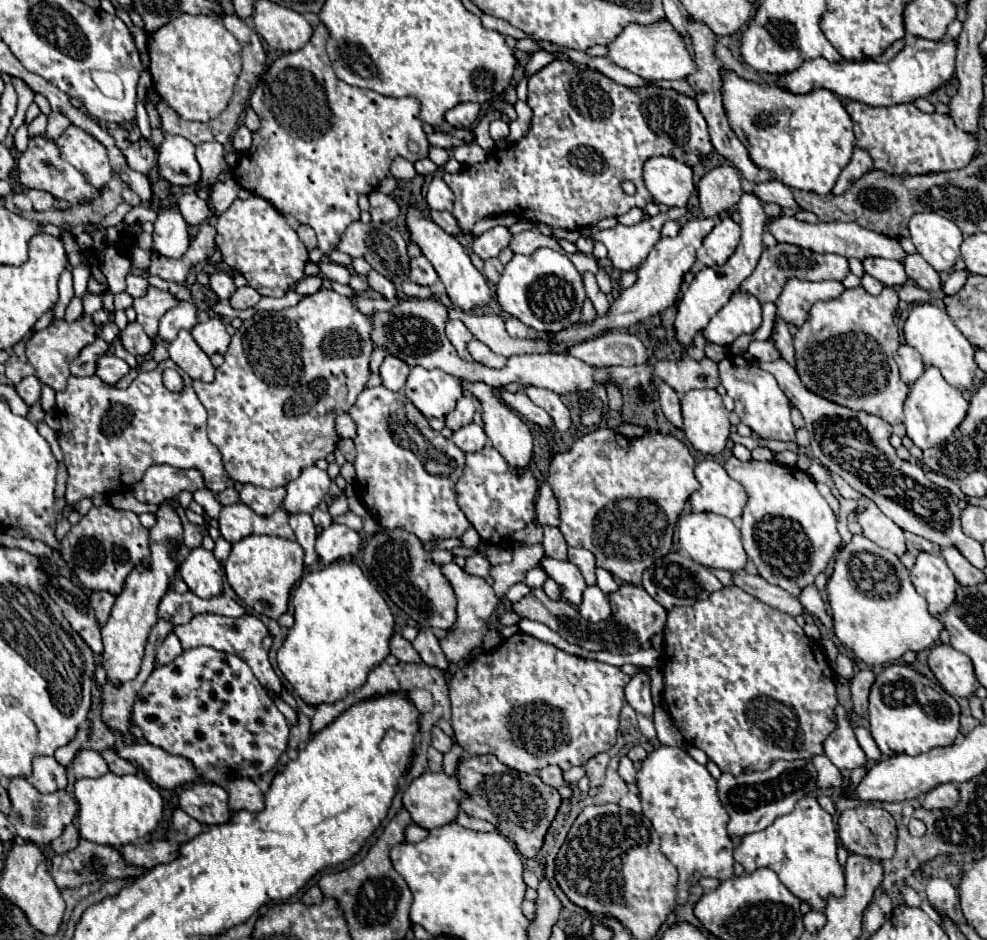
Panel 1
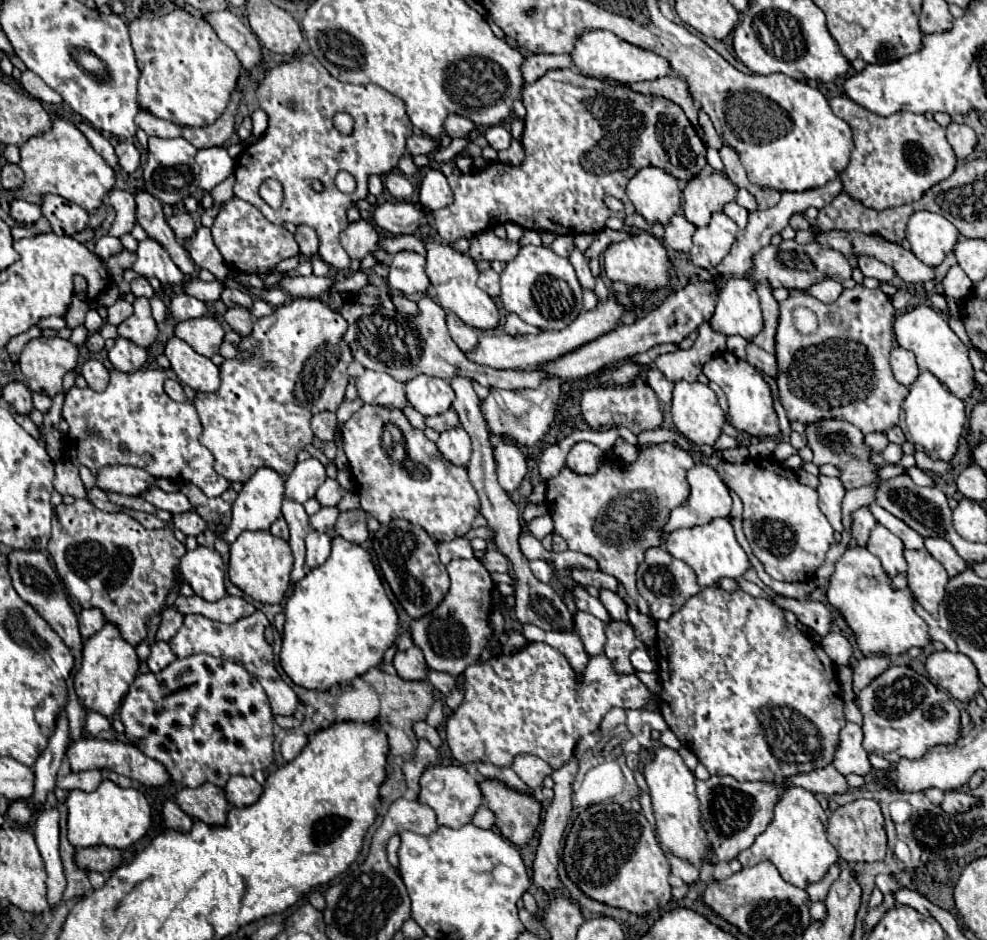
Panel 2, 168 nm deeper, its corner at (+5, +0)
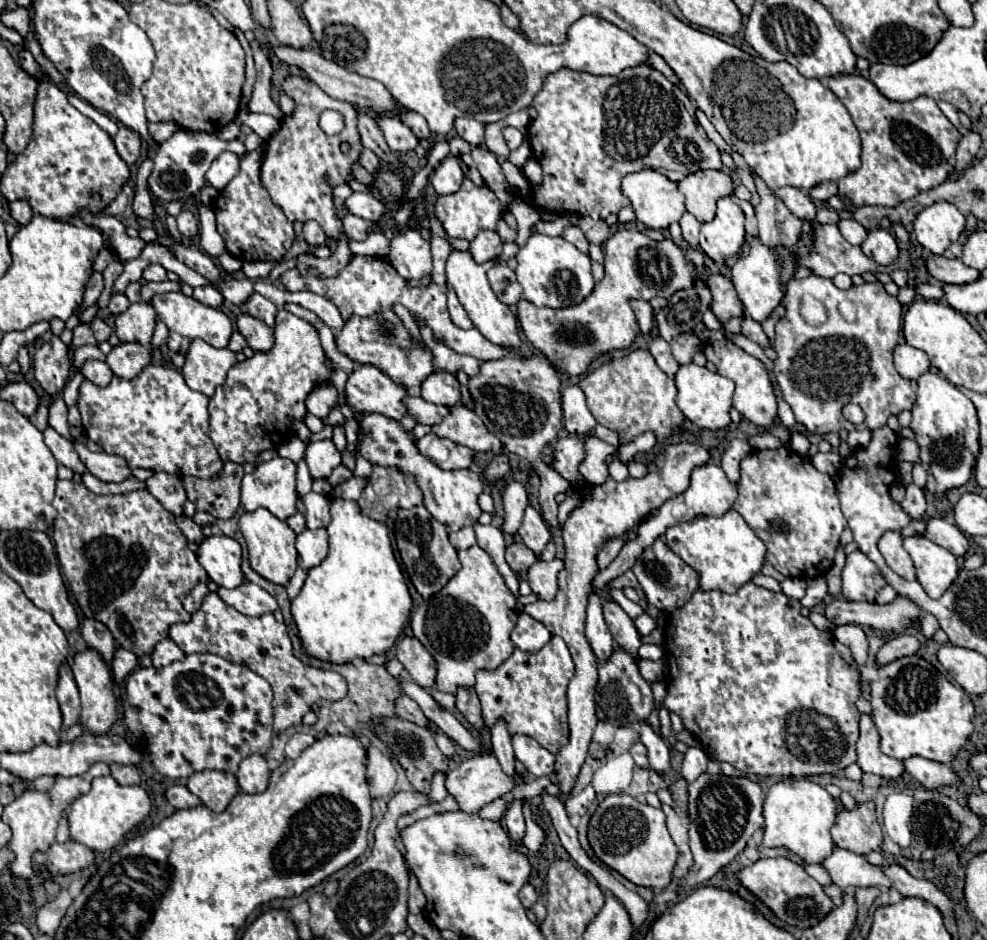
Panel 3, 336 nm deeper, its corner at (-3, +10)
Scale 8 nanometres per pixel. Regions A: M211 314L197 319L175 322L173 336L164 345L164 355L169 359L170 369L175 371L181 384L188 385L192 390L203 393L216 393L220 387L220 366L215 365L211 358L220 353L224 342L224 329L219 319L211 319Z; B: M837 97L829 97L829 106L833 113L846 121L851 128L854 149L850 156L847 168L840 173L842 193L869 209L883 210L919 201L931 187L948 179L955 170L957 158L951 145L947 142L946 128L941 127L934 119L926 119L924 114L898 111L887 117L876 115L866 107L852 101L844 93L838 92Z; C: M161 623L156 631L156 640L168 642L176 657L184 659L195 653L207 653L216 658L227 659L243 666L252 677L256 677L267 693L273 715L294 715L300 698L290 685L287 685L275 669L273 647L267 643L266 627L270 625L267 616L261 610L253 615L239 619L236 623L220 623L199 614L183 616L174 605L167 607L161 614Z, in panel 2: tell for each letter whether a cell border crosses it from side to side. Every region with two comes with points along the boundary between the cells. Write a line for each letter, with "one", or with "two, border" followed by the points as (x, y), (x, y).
A: two, border (173, 336), (182, 338), (197, 352), (210, 358)
B: one
C: two, border (184, 616), (182, 624), (168, 641)

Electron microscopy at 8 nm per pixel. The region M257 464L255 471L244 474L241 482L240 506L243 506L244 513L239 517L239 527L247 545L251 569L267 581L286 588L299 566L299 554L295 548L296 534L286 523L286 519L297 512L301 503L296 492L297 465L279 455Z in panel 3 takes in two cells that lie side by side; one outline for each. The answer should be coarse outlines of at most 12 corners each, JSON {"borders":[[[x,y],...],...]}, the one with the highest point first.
{"borders":[[[275,455],[244,474],[240,506],[286,521],[300,508],[297,465]],[[265,508],[242,513],[251,569],[286,588],[295,531]]]}

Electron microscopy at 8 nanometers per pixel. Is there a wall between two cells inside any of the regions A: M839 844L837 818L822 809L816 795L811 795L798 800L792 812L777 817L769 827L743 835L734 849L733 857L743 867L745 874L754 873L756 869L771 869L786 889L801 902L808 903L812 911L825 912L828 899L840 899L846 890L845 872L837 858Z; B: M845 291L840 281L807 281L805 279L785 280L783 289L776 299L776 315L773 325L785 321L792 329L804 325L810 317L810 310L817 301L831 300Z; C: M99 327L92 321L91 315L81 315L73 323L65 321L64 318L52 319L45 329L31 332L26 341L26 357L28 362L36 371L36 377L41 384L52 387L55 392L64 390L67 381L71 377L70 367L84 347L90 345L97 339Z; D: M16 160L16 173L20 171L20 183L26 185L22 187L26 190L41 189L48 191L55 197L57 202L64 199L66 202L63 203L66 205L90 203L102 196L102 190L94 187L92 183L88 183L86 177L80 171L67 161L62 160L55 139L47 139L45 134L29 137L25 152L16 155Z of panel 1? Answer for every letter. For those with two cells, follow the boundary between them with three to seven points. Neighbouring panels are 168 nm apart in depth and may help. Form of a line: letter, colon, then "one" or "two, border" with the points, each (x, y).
A: one
B: one
C: one
D: one

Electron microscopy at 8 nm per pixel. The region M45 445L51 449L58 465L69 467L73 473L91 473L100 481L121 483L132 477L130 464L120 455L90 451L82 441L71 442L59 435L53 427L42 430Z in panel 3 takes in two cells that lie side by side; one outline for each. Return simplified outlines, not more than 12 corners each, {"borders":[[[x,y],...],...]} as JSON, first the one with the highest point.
{"borders":[[[50,426],[42,433],[45,445],[53,452],[58,465],[73,473],[88,472],[74,449]],[[82,441],[74,449],[88,473],[107,483],[132,477],[120,455],[90,451]]]}

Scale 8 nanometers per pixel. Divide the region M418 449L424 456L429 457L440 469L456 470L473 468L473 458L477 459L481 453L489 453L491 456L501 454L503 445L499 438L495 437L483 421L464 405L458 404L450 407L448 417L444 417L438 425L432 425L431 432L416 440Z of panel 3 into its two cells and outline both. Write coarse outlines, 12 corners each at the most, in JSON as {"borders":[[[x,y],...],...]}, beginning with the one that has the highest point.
{"borders":[[[461,404],[432,425],[435,436],[471,448],[501,454],[499,438],[474,410]],[[433,432],[416,440],[440,469],[473,468],[478,455]]]}

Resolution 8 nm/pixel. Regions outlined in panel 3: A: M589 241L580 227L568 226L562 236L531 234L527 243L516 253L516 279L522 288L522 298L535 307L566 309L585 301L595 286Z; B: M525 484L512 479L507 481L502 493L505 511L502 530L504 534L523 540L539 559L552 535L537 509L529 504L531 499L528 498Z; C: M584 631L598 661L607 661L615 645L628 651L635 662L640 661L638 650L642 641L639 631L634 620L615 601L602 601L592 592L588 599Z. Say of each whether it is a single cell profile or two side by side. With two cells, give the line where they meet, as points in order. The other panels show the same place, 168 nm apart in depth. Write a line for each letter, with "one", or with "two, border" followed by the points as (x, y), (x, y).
A: two, border (561, 236), (575, 245), (588, 256)
B: two, border (528, 503), (522, 514), (521, 523), (516, 530), (517, 536)
C: two, border (602, 601), (601, 612), (615, 644)

